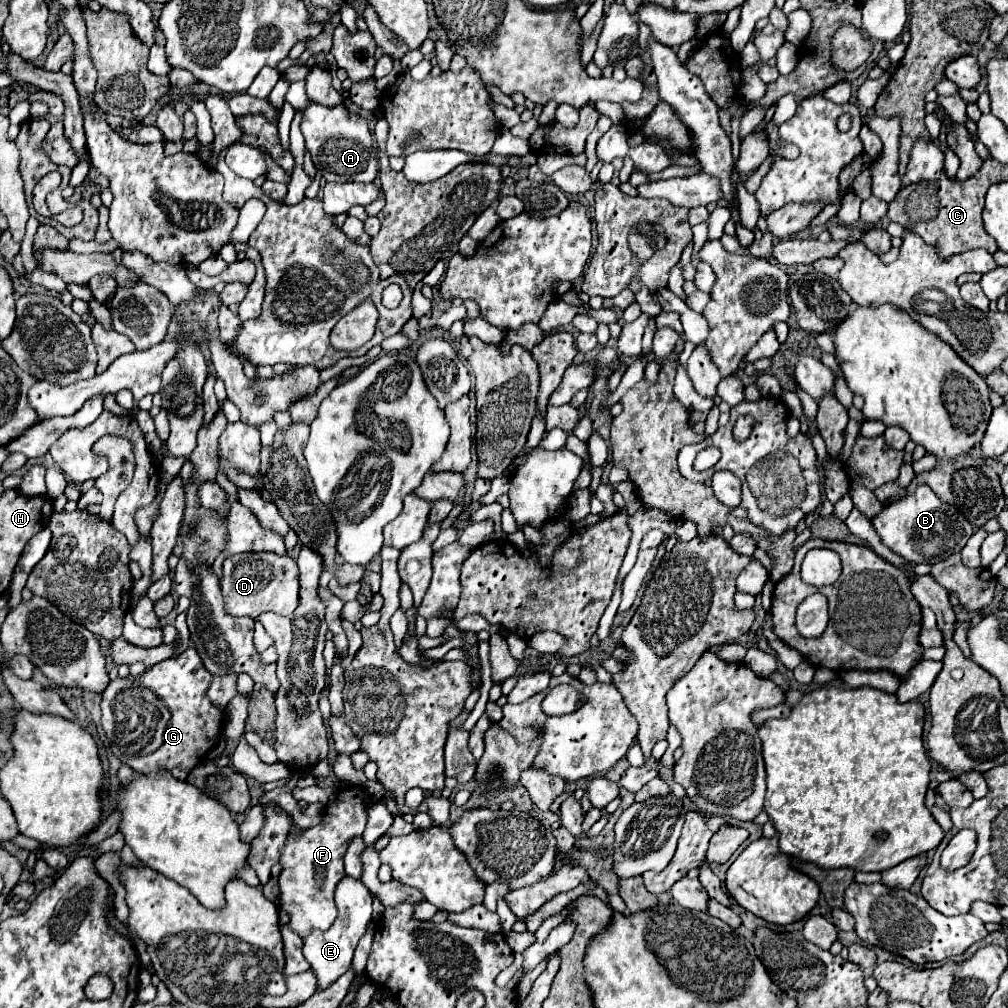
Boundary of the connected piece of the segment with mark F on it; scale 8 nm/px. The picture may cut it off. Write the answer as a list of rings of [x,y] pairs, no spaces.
[[[361,786],[341,788],[335,802],[325,806],[323,822],[313,828],[307,828],[299,834],[299,838],[287,838],[285,848],[281,848],[281,866],[283,872],[279,876],[279,904],[289,914],[289,926],[305,936],[313,928],[331,928],[337,918],[335,906],[335,888],[345,876],[343,856],[353,838],[361,836],[367,824],[367,810],[371,804],[371,796]]]

